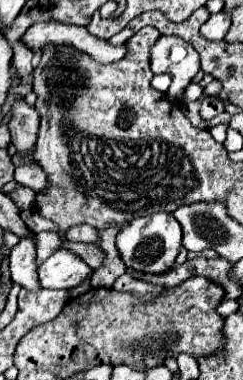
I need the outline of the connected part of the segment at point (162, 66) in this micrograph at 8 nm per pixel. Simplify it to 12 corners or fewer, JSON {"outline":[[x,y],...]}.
{"outline":[[160,37],[150,51],[154,75],[168,73],[168,97],[180,101],[200,71],[192,45]]}

